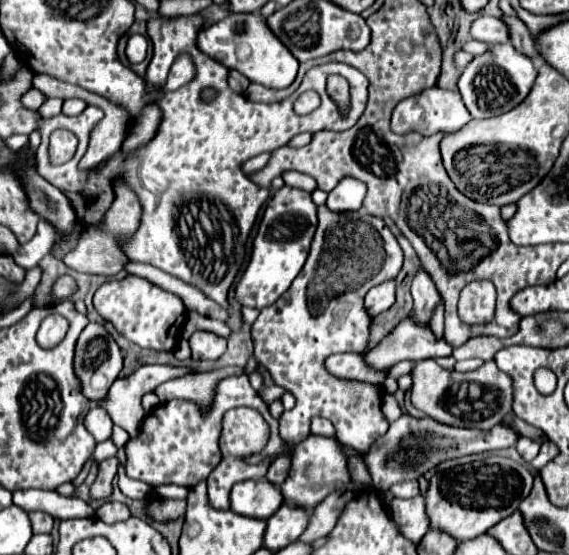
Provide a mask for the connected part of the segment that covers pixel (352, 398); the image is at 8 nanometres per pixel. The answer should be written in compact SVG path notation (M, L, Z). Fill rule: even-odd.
M318 206L318 228L310 246L304 270L288 288L288 294L264 308L252 324L254 358L274 378L274 382L296 398L292 410L280 416L280 436L296 446L310 436L314 416L334 424L338 440L368 454L372 442L388 432L388 422L380 410L380 386L340 380L324 370L324 360L336 352L362 352L368 342L372 318L364 310L366 292L394 278L402 268L402 248L382 218L368 212L336 214Z

